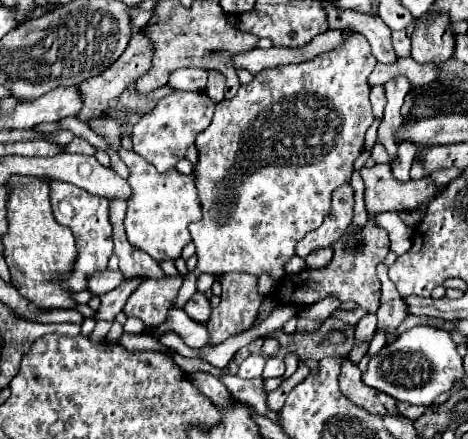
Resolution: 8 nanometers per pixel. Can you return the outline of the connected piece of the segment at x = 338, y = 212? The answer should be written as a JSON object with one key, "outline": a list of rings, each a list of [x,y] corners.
{"outline":[[[342,185],[340,189],[336,189],[336,193],[332,193],[332,209],[324,223],[298,241],[296,253],[300,257],[306,257],[310,251],[318,247],[328,247],[332,245],[332,241],[338,241],[344,235],[348,223],[352,221],[352,209],[354,209],[352,187]]]}

